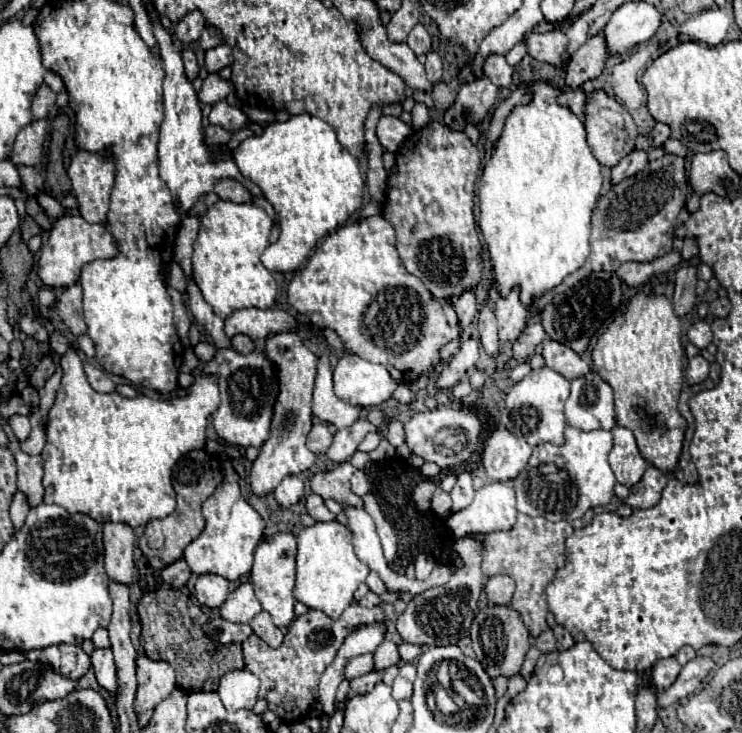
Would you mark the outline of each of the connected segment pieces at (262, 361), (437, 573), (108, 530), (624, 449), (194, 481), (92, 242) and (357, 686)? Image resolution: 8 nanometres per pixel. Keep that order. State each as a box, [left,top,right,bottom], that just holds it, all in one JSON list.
[[187,279,277,447],[343,505,451,593],[103,523,135,583],[609,425,647,487],[139,449,221,569],[37,215,119,289],[349,669,383,697]]

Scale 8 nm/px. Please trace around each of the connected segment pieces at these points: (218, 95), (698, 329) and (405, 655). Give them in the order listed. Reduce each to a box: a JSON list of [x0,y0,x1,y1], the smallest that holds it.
[[199,73,231,105],[689,319,713,349],[399,643,421,663]]

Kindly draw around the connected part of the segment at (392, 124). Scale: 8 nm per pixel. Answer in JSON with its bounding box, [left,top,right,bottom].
[377,115,411,153]

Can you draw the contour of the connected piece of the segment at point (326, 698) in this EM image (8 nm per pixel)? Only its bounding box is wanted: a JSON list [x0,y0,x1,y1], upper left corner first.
[319,671,345,715]

